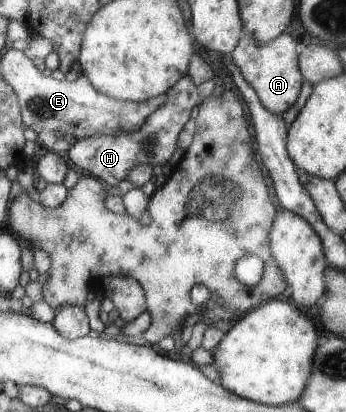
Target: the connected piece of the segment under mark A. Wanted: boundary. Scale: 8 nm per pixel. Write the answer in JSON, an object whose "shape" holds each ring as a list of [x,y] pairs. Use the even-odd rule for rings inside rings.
{"shape":[[[283,33],[269,43],[259,43],[255,37],[242,34],[241,41],[229,56],[271,113],[281,115],[297,101],[304,77],[301,77],[302,71],[299,71],[297,65],[297,43],[290,34]]]}

